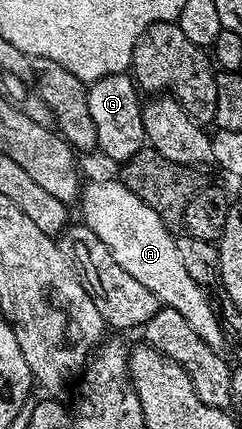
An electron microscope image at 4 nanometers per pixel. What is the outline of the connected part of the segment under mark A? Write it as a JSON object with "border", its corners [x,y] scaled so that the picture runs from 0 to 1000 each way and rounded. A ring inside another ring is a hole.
{"border":[[[492,420],[467,424],[380,424],[343,436],[322,473],[322,487],[347,497],[343,524],[368,527],[438,569],[455,597],[570,653],[570,662],[603,662],[636,690],[674,711],[719,718],[719,727],[744,727],[756,744],[835,783],[851,802],[880,811],[926,807],[926,786],[909,772],[909,758],[893,744],[880,697],[847,669],[826,667],[802,653],[785,653],[785,634],[769,634],[769,615],[752,615],[752,597],[736,597],[727,555],[715,538],[537,438],[521,438]]]}

